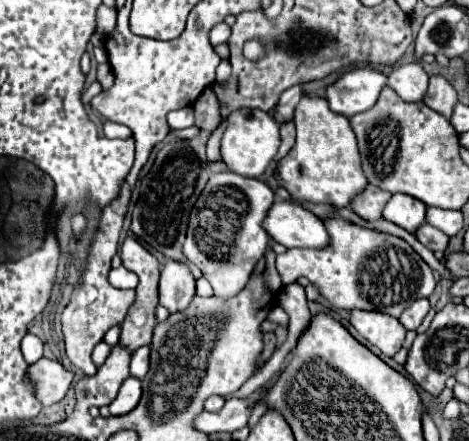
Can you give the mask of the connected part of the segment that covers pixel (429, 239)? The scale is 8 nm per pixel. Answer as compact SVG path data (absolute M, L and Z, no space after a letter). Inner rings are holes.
M430 224L420 226L420 228L416 230L416 238L418 238L428 250L432 250L432 252L436 252L436 250L444 252L444 250L448 248L448 242L450 242L450 238L448 238L446 234L442 234L438 228L434 228L434 226L430 226Z

